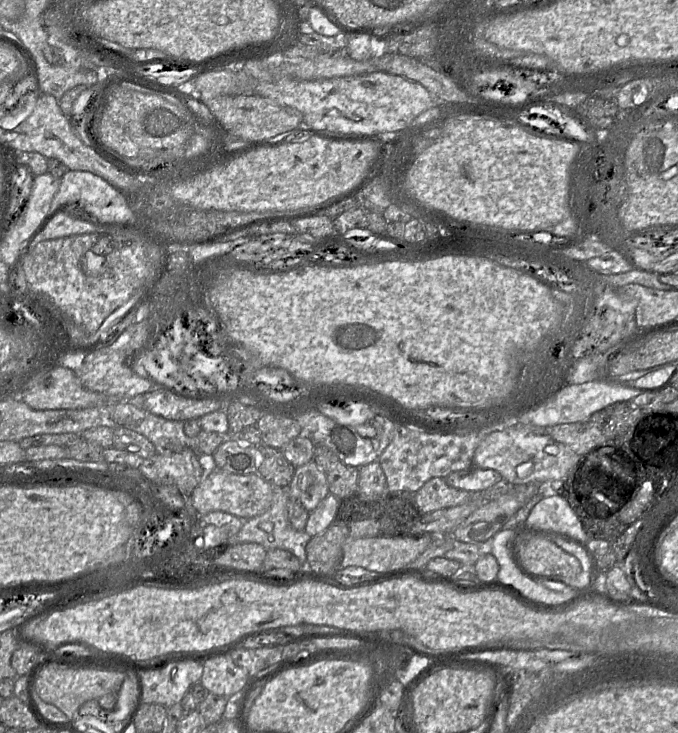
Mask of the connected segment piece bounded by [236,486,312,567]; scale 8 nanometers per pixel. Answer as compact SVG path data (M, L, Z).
M273 486L273 503L261 515L243 519L237 543L257 543L266 550L284 549L293 553L306 567L306 545L312 538L294 529L288 520L288 488Z

